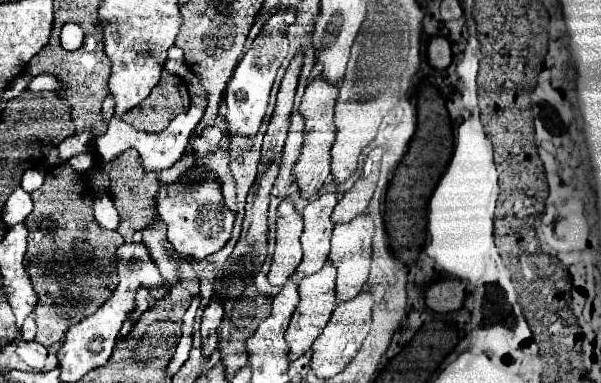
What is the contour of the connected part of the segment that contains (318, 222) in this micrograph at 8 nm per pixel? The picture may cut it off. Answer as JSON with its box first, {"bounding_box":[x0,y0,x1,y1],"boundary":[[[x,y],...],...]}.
{"bounding_box":[293,193,337,279],"boundary":[[[323,193],[319,199],[311,201],[303,209],[303,233],[301,233],[301,247],[303,247],[303,259],[299,267],[295,269],[293,277],[303,279],[307,275],[317,273],[329,255],[329,235],[333,229],[331,223],[331,211],[337,205],[335,193]]]}

